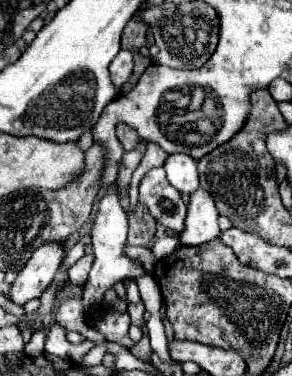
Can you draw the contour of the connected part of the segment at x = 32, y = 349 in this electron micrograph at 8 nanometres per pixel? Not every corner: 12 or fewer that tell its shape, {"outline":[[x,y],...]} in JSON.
{"outline":[[46,329],[34,331],[24,353],[30,357],[44,353]]}

